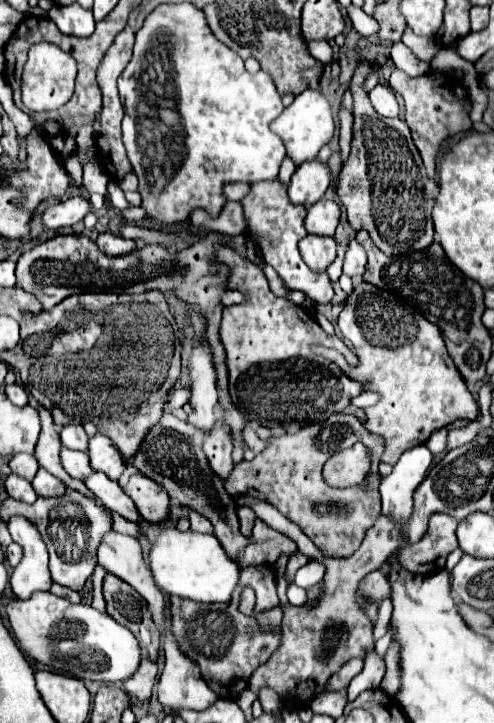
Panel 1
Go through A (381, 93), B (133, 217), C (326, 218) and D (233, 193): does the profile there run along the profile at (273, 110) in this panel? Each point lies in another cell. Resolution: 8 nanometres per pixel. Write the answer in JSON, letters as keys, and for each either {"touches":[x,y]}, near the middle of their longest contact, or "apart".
{"A":"apart","B":{"touches":[145,211]},"C":"apart","D":{"touches":[232,182]}}

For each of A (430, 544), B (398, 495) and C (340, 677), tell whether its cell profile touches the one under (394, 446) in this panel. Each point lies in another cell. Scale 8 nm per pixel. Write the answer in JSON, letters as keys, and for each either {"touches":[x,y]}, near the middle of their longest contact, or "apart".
{"A":"apart","B":{"touches":[406,450]},"C":"apart"}

